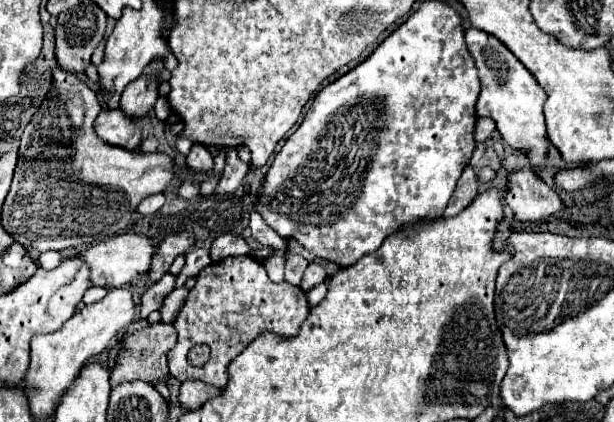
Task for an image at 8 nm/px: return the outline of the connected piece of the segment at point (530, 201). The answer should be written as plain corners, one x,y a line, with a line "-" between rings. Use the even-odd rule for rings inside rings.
529,167
509,171
507,179
505,201
513,209
513,217
517,221
541,221
563,211
565,205
559,193
553,191

